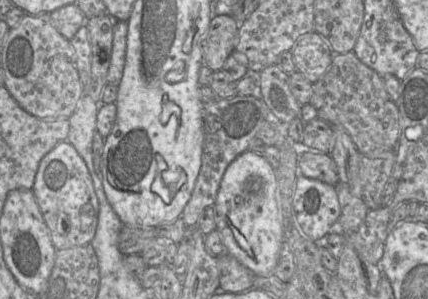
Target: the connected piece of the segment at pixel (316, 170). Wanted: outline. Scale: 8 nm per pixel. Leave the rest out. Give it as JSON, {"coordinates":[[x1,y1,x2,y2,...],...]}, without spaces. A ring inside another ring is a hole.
{"coordinates":[[300,153,297,155,299,175,337,186,339,176,336,164,330,154]]}

